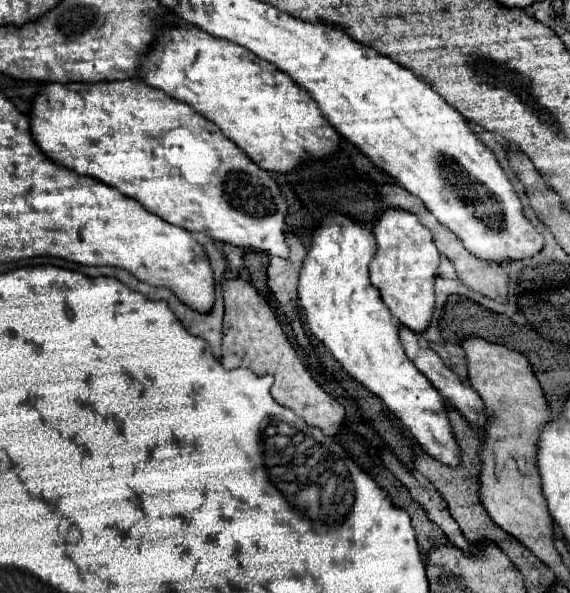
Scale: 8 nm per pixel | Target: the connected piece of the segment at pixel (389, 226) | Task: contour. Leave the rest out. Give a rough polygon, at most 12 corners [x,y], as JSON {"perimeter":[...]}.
{"perimeter":[[404,209],[372,233],[372,285],[402,325],[424,331],[440,253]]}

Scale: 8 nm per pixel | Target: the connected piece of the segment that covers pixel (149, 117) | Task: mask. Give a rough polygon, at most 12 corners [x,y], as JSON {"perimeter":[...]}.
{"perimeter":[[136,79],[42,83],[56,165],[186,231],[288,257],[276,181]]}

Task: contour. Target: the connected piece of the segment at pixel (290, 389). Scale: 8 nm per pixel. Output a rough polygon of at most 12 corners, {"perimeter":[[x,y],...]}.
{"perimeter":[[224,277],[222,367],[274,377],[324,435],[344,407],[312,379],[250,281]]}

